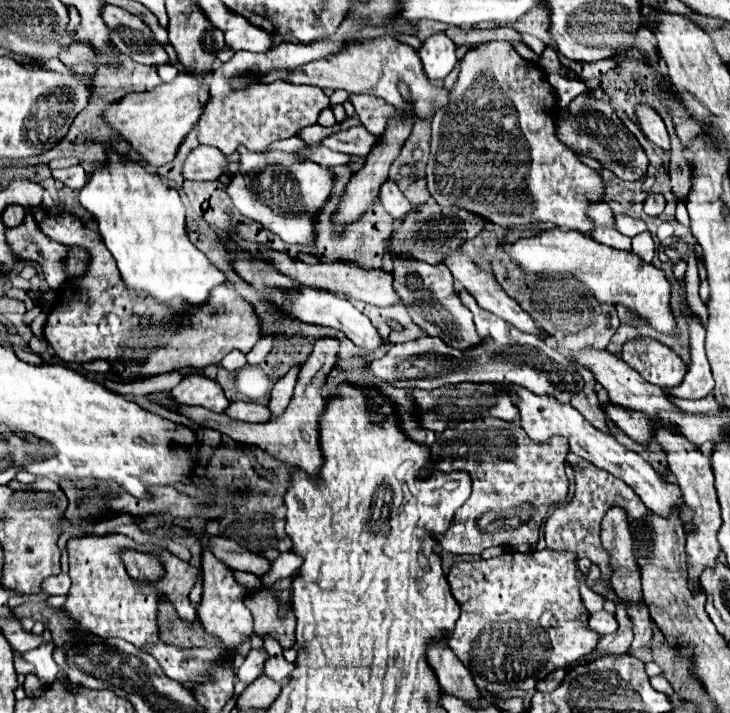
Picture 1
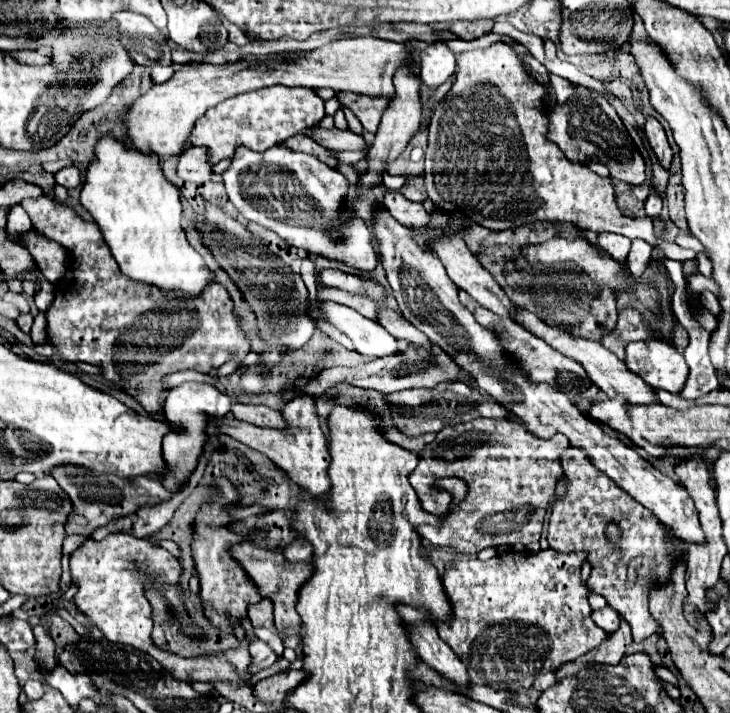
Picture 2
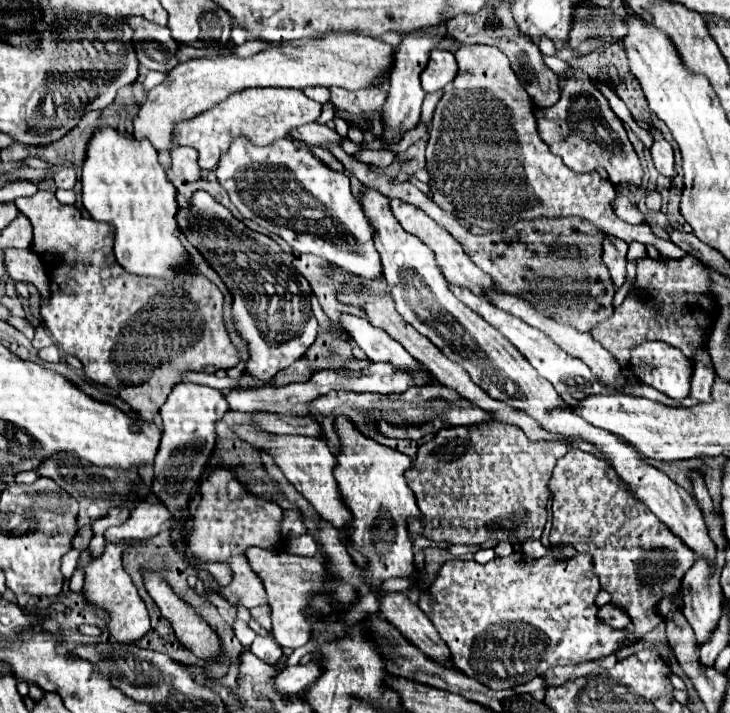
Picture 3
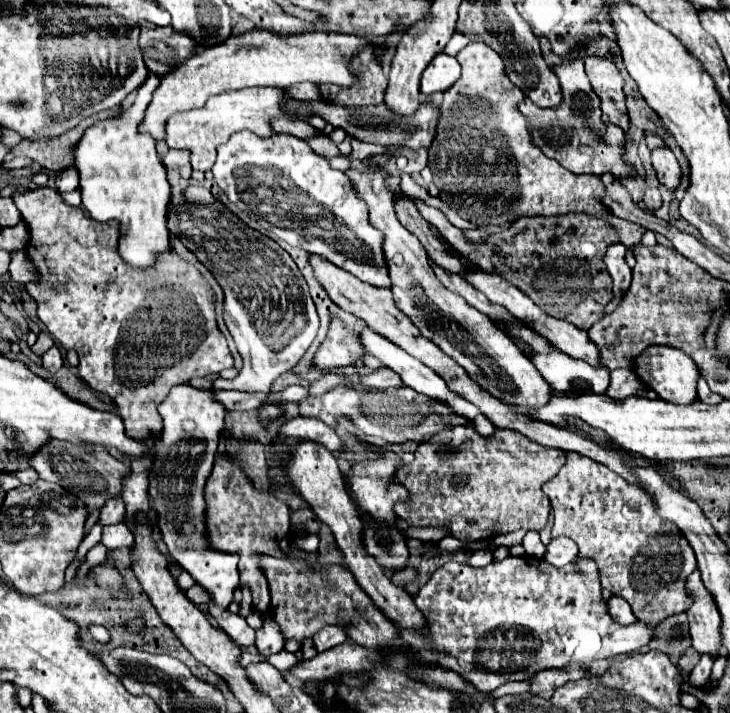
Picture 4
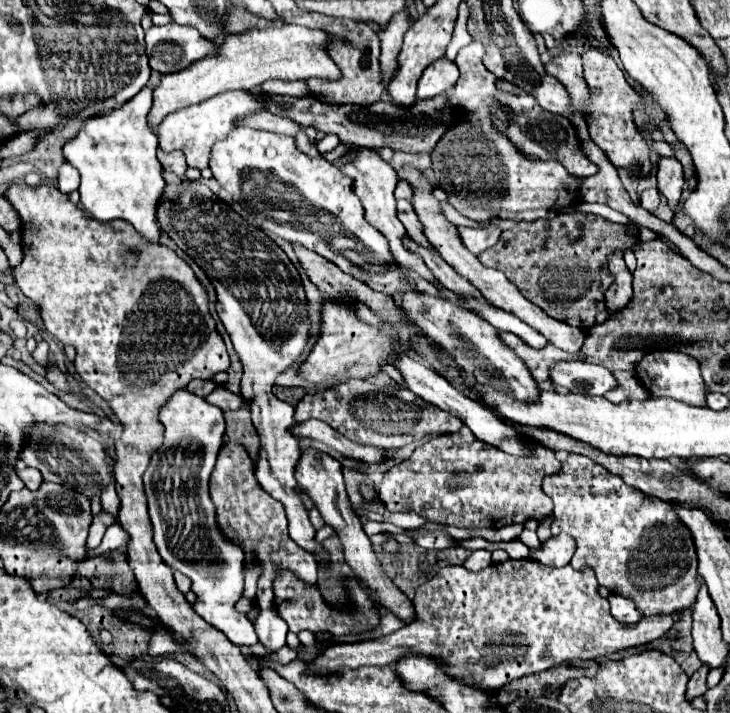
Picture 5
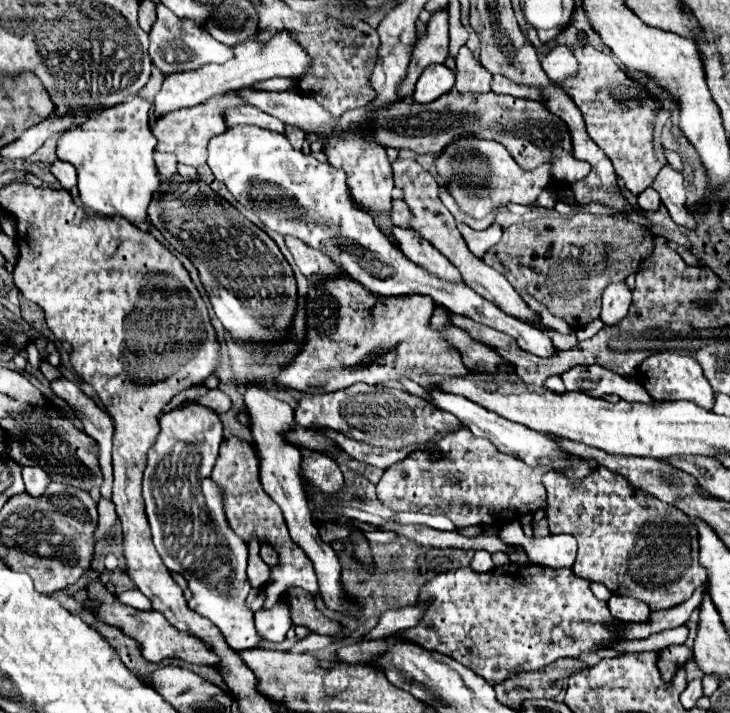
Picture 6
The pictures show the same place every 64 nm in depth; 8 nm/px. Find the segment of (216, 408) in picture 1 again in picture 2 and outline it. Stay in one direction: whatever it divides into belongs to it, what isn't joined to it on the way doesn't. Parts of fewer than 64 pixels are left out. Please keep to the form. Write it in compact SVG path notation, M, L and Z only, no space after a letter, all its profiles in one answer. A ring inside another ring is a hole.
M186 382L186 384L174 386L168 392L168 398L164 402L162 412L164 412L166 422L172 426L172 432L166 434L164 442L162 442L166 472L160 474L160 484L168 492L174 494L178 488L182 488L182 482L186 482L186 478L196 470L198 460L200 460L204 446L208 442L208 436L206 436L208 420L210 418L224 418L230 412L230 406L232 406L232 400L210 384Z

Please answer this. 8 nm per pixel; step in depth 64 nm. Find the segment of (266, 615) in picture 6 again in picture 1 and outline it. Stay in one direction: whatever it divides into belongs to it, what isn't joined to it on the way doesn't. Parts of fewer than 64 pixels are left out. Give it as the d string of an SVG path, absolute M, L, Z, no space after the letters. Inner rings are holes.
M258 648L258 650L250 650L250 654L246 656L246 660L242 662L242 666L238 668L236 676L238 680L246 682L246 684L252 684L264 670L264 660L268 660L268 652L264 648Z

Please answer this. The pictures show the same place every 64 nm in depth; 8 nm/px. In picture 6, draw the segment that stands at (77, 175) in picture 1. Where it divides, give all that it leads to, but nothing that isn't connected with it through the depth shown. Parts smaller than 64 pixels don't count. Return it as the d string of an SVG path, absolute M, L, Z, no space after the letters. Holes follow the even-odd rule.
M54 160L50 164L50 172L56 176L56 180L64 190L70 190L72 186L76 186L76 170L72 168L72 164L64 160Z

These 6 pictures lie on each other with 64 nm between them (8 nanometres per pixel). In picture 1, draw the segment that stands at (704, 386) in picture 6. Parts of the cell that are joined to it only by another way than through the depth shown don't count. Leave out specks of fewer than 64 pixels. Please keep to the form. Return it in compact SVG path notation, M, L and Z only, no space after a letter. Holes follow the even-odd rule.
M636 338L624 344L622 360L646 382L660 388L674 388L684 380L686 364L682 358L654 338Z

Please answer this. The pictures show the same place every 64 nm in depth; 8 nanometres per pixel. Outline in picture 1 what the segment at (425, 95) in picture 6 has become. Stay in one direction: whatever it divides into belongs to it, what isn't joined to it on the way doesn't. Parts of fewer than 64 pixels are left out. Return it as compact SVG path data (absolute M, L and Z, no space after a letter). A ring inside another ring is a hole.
M444 34L426 38L424 46L418 50L418 56L428 80L444 80L456 66L456 48Z

